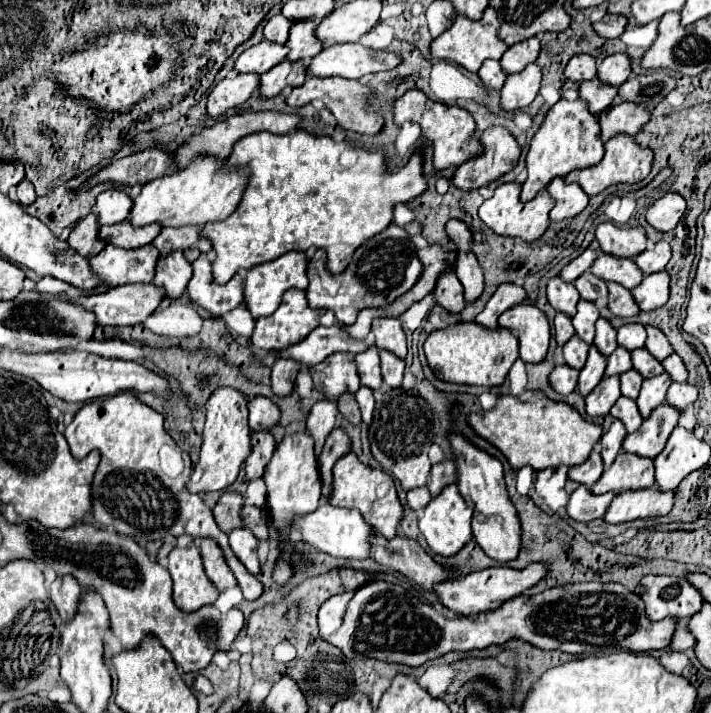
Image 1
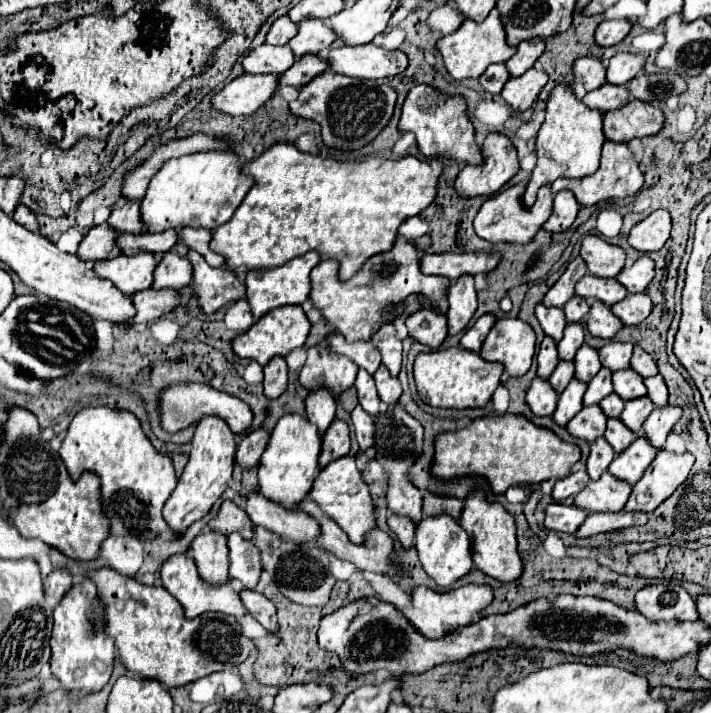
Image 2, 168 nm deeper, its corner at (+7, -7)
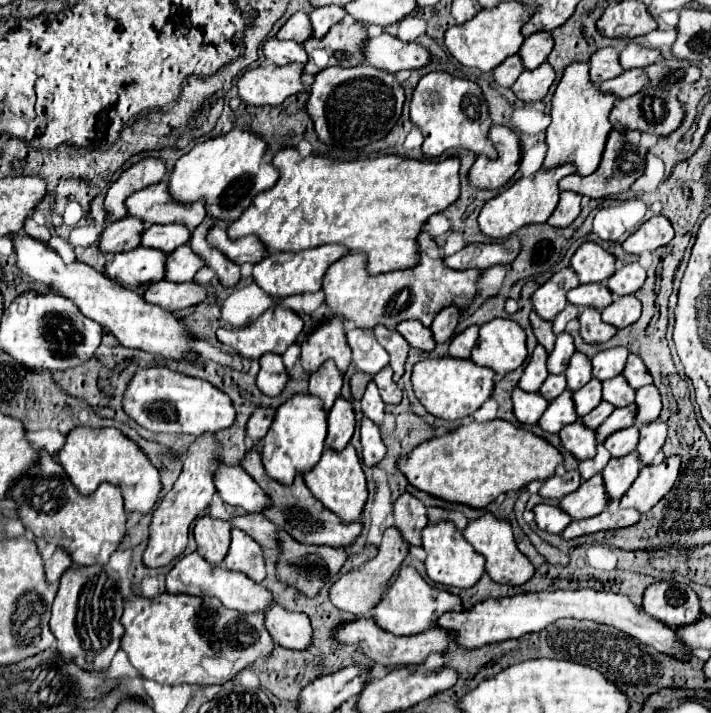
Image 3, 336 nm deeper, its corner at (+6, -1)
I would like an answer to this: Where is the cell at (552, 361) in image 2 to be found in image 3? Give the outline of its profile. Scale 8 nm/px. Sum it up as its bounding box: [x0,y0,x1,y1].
[519,348,547,392]

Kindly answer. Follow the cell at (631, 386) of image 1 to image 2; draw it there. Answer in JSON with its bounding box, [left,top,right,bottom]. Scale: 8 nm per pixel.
[600,392,624,418]

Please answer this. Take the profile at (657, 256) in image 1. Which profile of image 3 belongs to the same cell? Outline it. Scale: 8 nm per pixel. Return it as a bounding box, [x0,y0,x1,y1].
[607,262,645,296]

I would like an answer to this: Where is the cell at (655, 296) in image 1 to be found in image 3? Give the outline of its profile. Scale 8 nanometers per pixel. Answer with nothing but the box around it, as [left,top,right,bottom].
[601,296,641,330]

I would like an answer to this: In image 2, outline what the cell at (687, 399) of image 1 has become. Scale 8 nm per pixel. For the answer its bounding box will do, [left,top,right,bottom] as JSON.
[642,404,682,448]

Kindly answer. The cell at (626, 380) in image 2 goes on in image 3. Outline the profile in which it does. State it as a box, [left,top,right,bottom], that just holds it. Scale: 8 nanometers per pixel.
[601,376,635,408]

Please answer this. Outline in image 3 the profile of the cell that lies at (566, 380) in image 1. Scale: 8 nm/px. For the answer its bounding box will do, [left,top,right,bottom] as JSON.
[511,388,549,424]

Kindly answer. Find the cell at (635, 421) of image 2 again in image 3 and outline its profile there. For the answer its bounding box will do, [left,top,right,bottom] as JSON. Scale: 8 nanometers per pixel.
[595,404,635,444]

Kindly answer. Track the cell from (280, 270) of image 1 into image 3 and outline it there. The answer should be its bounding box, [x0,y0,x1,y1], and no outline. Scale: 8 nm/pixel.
[253,244,349,300]

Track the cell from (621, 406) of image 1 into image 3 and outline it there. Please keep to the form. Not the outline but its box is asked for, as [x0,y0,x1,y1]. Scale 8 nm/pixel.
[603,426,639,458]

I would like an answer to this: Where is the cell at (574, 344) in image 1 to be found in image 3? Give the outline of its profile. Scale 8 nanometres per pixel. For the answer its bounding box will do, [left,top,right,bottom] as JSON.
[539,374,567,402]

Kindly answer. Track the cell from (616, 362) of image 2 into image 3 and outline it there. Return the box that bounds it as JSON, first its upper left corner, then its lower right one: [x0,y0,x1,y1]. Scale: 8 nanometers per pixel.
[591,348,629,382]

